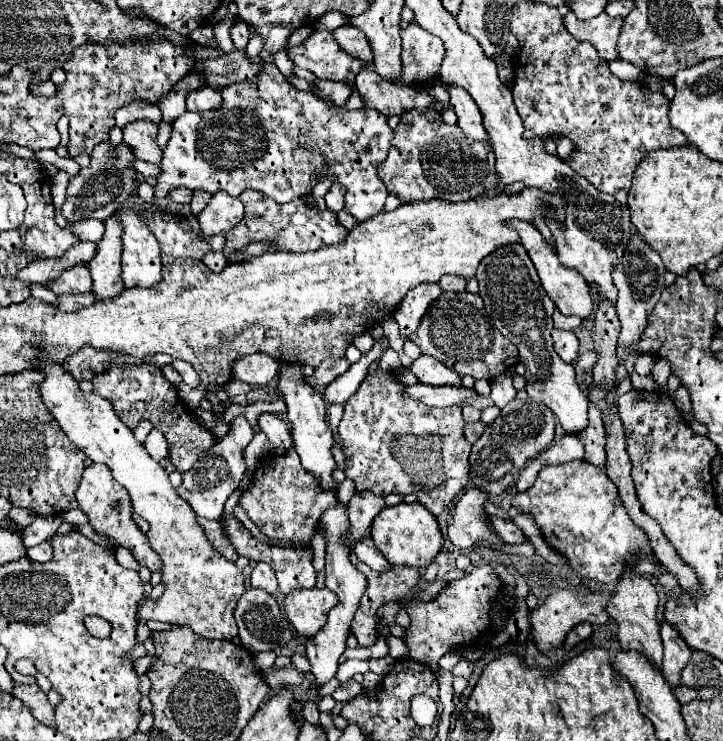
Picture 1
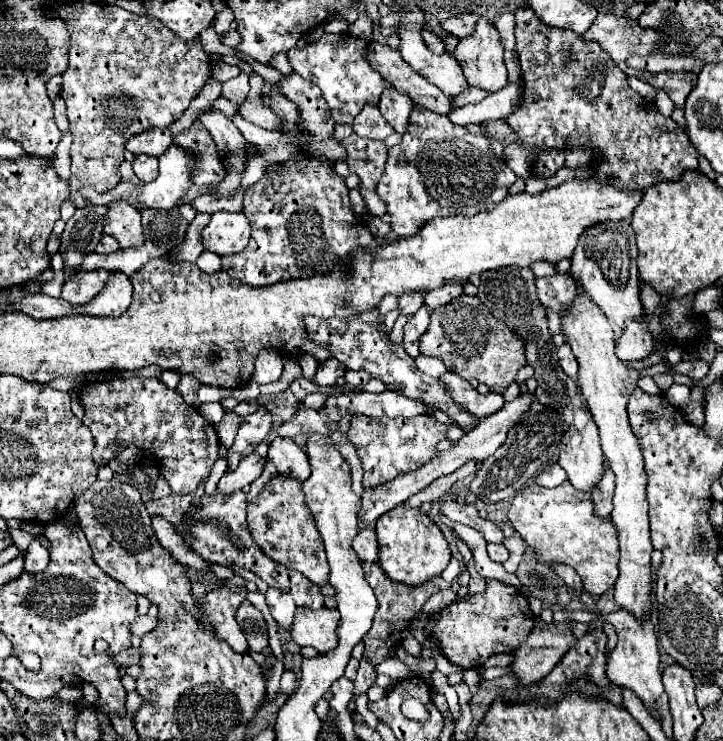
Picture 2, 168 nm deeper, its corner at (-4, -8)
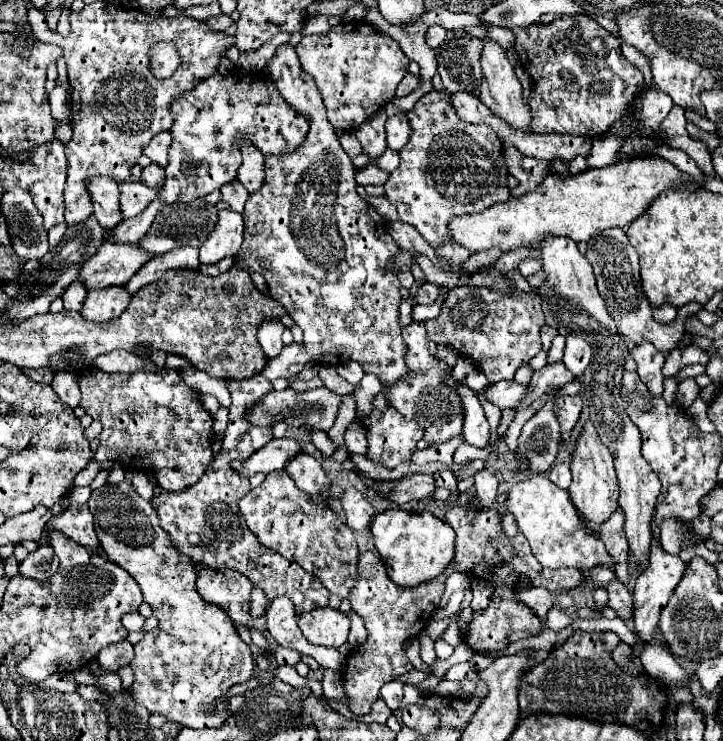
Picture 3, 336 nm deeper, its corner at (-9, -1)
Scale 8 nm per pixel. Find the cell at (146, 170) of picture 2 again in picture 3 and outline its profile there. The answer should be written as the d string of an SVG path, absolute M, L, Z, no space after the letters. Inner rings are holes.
M150 163L148 167L142 169L142 177L140 177L140 181L142 181L146 187L160 187L162 181L164 181L164 177L166 177L164 169L158 167L158 165L152 165L152 163Z

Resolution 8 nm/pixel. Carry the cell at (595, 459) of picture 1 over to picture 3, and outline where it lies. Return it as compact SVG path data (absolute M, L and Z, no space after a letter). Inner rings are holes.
M618 509L618 513L614 513L614 517L610 517L610 521L606 521L606 525L602 525L602 533L600 539L606 545L606 551L612 555L614 559L614 573L616 579L626 585L630 579L630 563L628 563L628 539L624 533L624 513L622 509Z

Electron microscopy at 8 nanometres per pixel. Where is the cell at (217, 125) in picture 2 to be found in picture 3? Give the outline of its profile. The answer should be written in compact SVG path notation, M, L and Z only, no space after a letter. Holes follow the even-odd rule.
M250 145L242 147L242 157L244 161L238 169L238 181L252 195L264 185L264 157L258 149L250 149Z

